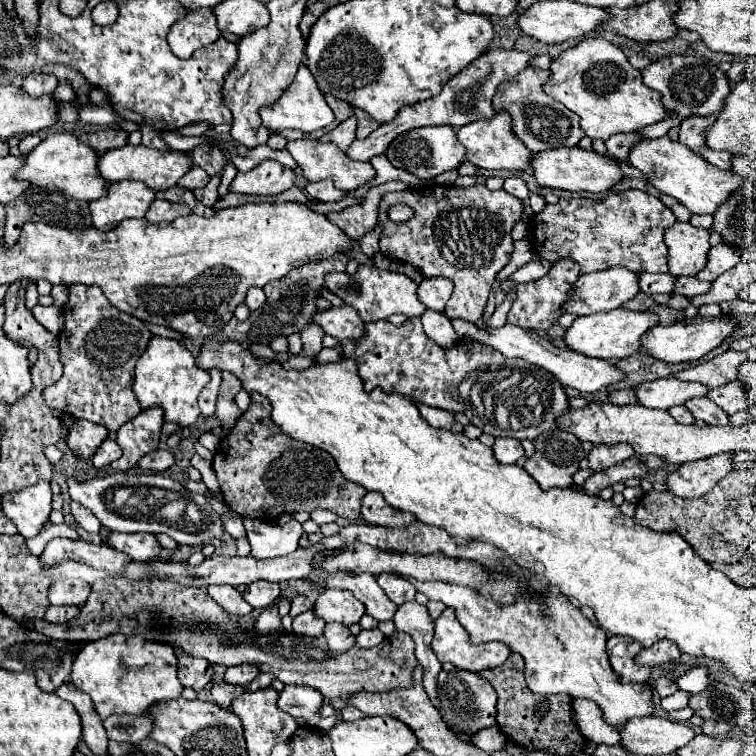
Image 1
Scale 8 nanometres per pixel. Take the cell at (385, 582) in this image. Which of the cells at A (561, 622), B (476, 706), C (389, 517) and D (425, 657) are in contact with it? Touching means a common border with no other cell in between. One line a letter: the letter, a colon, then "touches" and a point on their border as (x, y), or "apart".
A: touches (414, 586)
B: apart
C: apart
D: touches (405, 602)

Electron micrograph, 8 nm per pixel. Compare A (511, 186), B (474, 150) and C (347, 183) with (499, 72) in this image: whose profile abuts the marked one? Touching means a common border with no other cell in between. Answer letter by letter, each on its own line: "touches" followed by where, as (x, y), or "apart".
A: apart
B: touches (477, 120)
C: touches (355, 159)

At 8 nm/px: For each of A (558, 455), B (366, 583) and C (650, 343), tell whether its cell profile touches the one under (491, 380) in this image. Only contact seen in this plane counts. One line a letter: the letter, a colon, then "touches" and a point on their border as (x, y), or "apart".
A: touches (543, 432)
B: apart
C: apart

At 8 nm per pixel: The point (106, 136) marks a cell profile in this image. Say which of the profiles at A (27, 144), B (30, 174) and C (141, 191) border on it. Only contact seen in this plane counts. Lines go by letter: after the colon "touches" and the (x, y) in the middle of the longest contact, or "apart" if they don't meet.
A: apart
B: touches (88, 145)
C: apart

